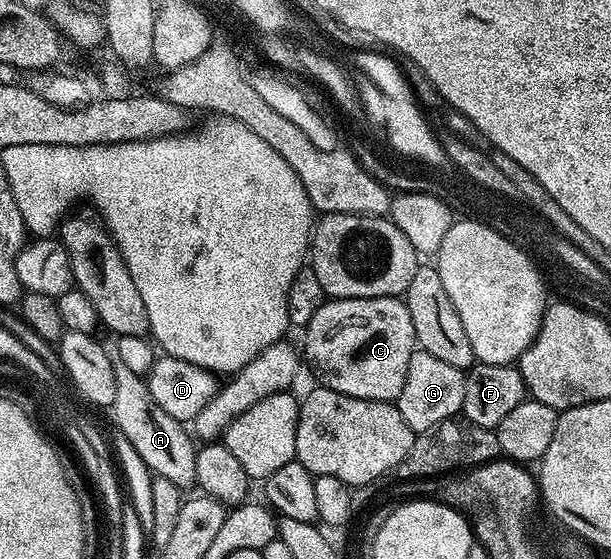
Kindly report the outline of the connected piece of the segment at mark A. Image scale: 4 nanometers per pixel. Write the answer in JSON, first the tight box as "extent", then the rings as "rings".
{"extent":[104,342,197,489],"rings":[[[116,342],[104,344],[107,357],[113,360],[115,373],[115,401],[111,408],[113,423],[120,435],[127,437],[131,445],[135,445],[135,453],[143,457],[154,476],[171,481],[182,489],[192,488],[195,484],[195,457],[197,447],[195,439],[187,430],[186,424],[180,423],[175,417],[163,413],[159,405],[155,405],[155,397],[151,397],[148,382],[142,376],[131,373],[123,361],[119,361],[119,349]]]}

